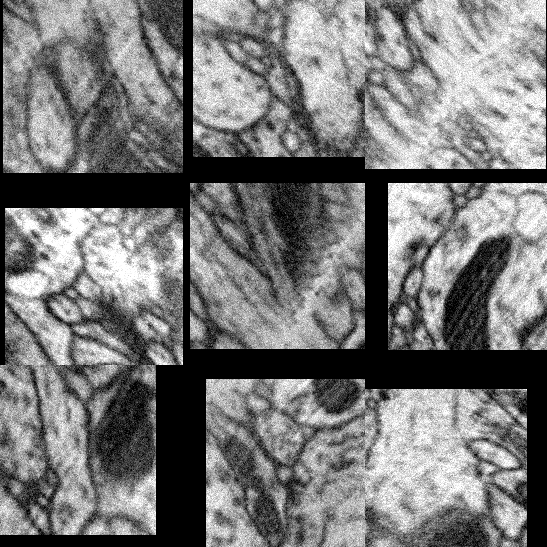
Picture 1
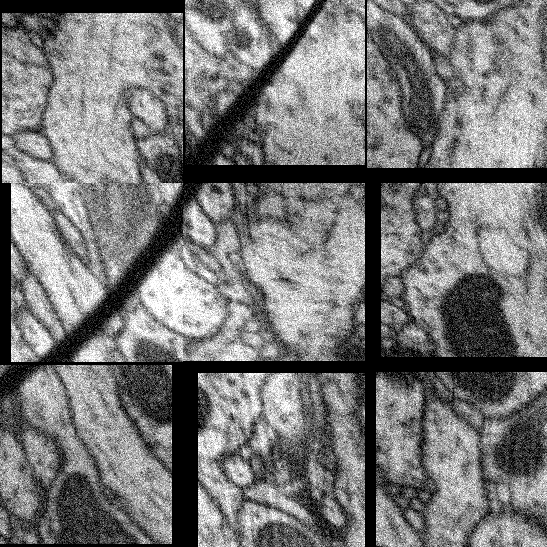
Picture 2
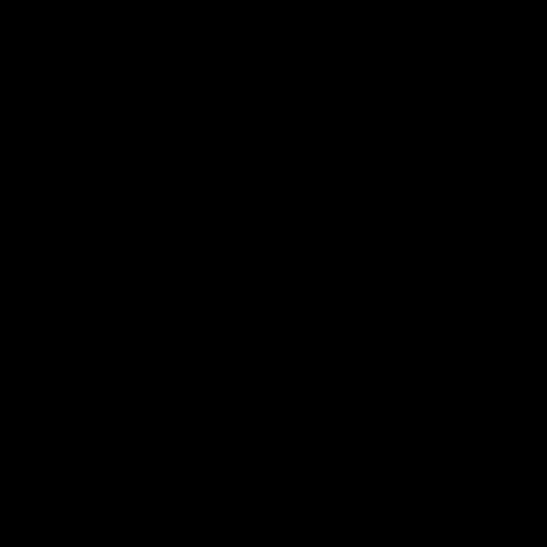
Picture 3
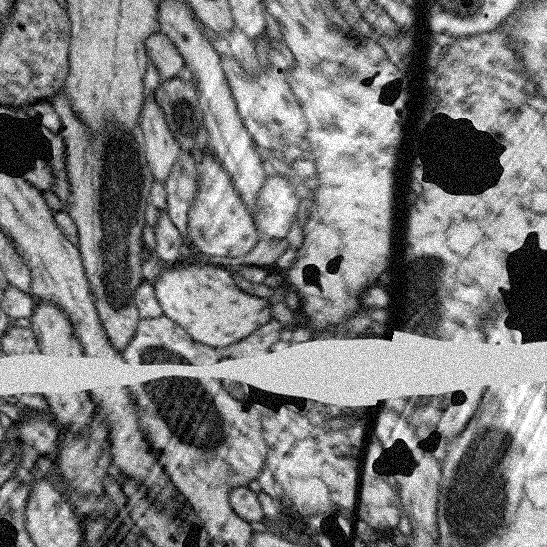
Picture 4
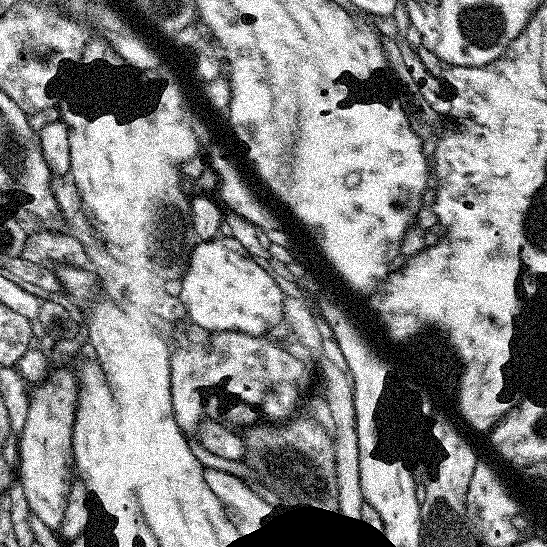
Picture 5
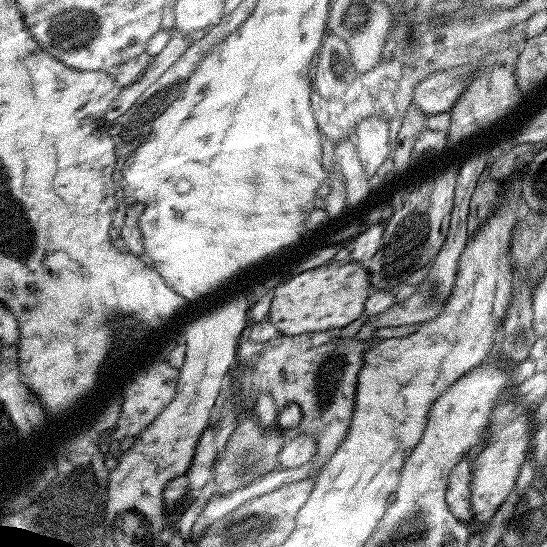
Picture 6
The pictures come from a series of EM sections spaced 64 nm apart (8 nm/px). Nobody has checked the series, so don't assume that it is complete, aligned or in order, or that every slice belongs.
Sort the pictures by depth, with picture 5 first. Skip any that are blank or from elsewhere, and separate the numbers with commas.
5, 6, 2, 1, 4

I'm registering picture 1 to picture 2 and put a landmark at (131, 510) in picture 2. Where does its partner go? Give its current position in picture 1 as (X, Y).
(151, 144)

